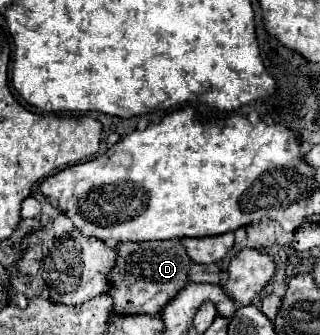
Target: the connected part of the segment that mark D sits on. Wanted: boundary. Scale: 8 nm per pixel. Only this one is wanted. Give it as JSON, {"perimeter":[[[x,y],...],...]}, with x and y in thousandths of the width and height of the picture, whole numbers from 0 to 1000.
{"perimeter":[[[563,713],[375,725],[363,797],[344,809],[344,869],[331,881],[356,893],[356,922],[381,940],[500,934],[506,916],[588,845],[594,791],[600,779]]]}

